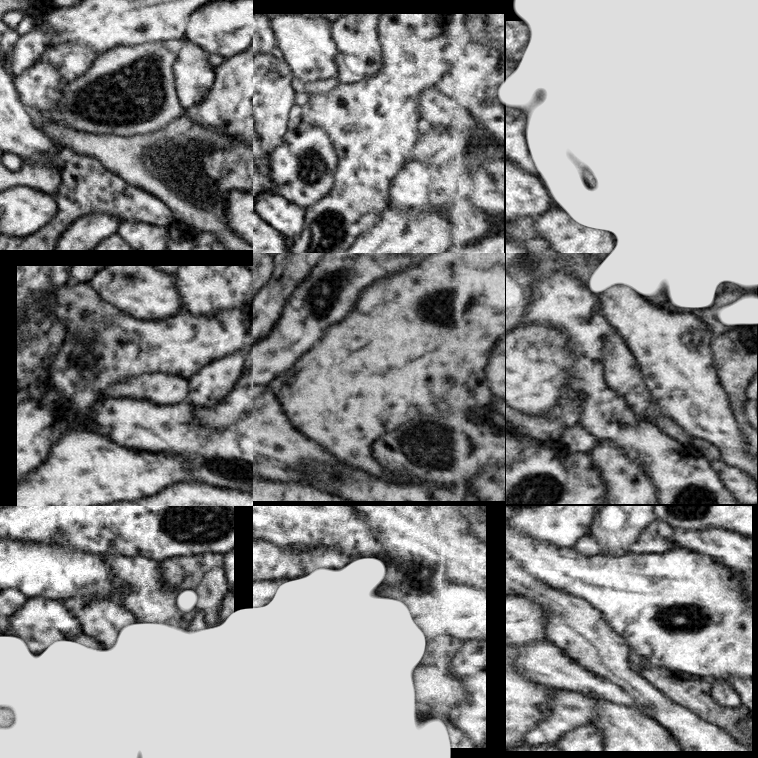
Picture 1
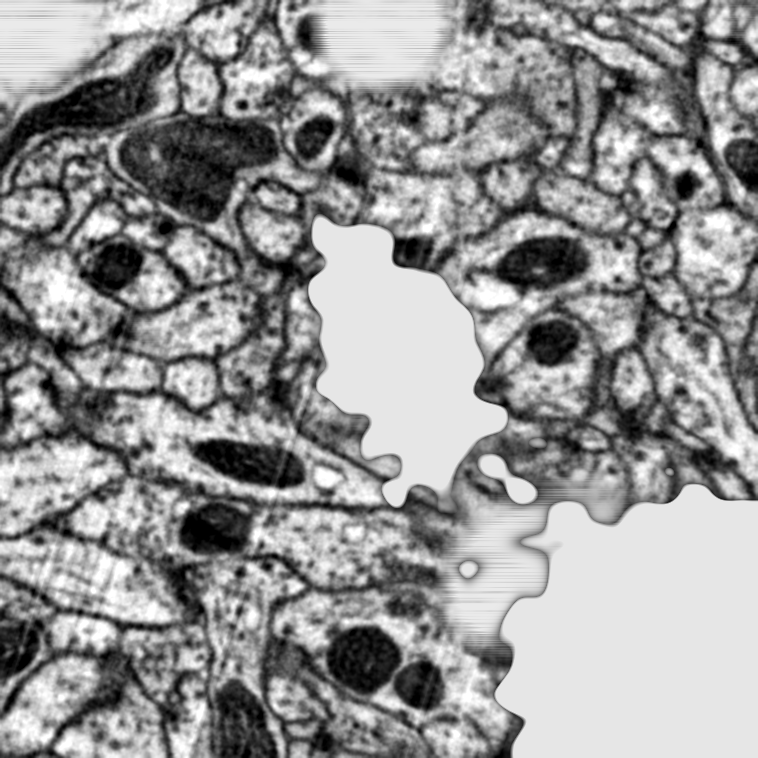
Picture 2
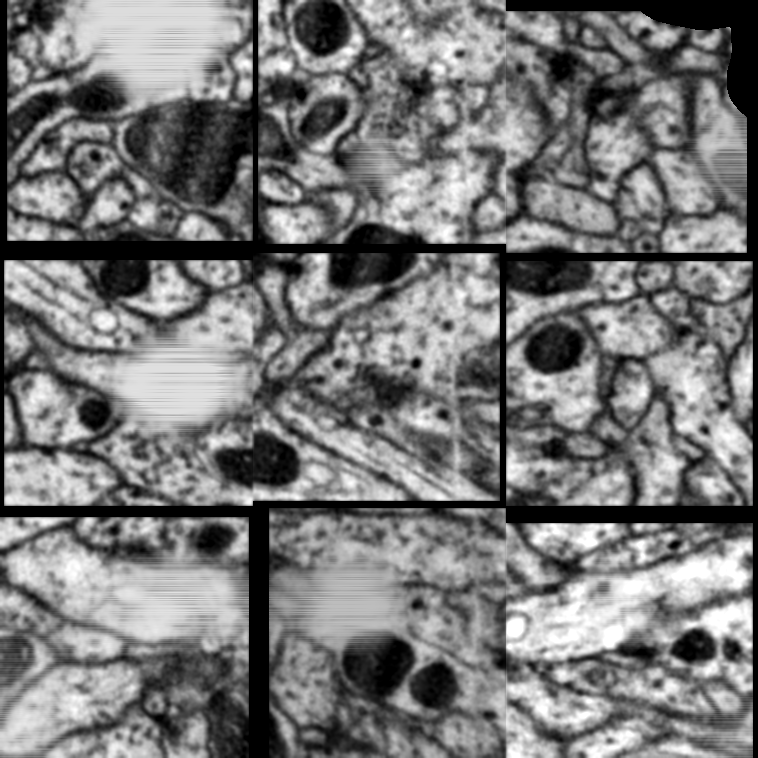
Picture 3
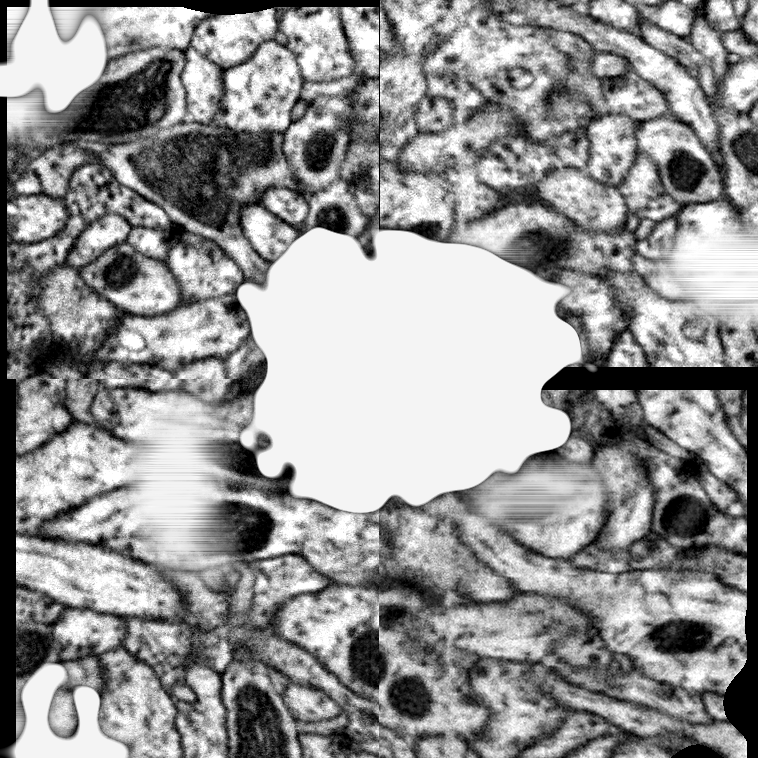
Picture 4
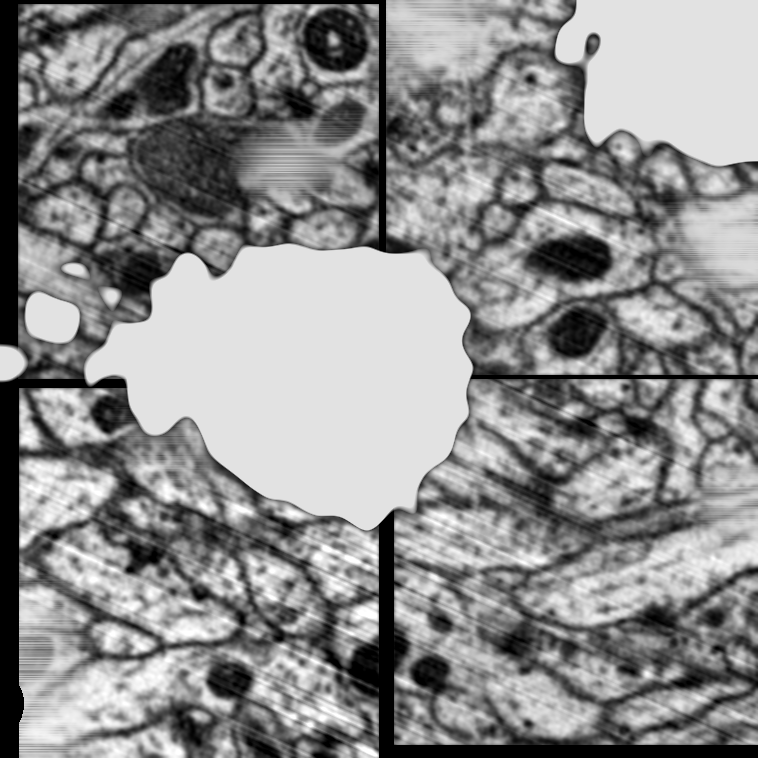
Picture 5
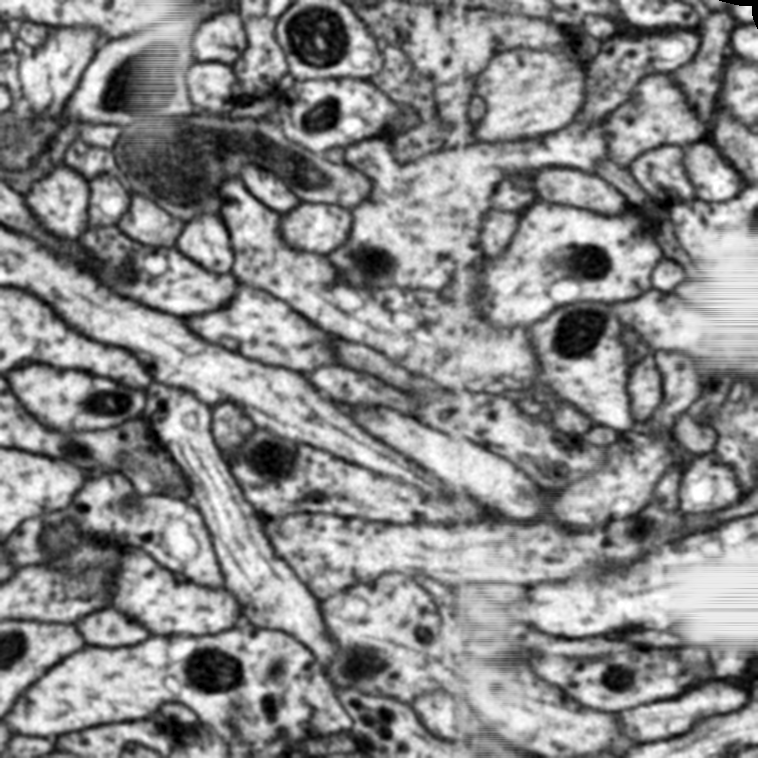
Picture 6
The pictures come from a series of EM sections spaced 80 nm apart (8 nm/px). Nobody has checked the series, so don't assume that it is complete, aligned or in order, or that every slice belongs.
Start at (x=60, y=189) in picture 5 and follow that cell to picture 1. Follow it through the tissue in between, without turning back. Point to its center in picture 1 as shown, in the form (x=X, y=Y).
(x=18, y=212)

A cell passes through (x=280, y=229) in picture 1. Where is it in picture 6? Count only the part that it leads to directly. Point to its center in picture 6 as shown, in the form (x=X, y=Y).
(x=264, y=186)

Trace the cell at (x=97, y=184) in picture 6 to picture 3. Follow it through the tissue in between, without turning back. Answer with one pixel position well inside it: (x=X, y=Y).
(x=111, y=204)

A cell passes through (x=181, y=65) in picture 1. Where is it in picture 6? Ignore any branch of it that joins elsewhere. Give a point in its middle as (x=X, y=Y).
(x=212, y=87)

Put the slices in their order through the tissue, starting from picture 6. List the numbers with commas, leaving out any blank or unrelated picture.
6, 5, 3, 2, 4, 1

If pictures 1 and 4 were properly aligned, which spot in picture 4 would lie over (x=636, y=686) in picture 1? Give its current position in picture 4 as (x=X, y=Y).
(x=630, y=703)

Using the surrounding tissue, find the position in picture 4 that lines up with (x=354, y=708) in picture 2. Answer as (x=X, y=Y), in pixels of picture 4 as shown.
(x=369, y=708)

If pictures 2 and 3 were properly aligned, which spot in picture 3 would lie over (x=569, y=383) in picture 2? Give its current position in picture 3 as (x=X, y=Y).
(x=563, y=391)

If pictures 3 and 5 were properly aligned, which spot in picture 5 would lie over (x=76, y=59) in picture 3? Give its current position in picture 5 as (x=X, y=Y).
(x=87, y=75)

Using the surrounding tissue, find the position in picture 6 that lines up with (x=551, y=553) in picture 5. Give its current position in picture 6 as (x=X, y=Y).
(x=537, y=567)

